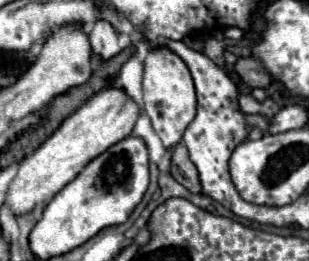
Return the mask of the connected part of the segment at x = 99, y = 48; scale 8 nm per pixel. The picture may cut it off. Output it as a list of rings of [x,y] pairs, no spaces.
[[[104,19],[94,21],[94,25],[92,25],[92,29],[90,29],[90,45],[92,45],[92,51],[94,51],[96,55],[100,55],[104,61],[120,53],[118,33],[116,33],[114,27],[112,27],[108,21],[104,21]]]

